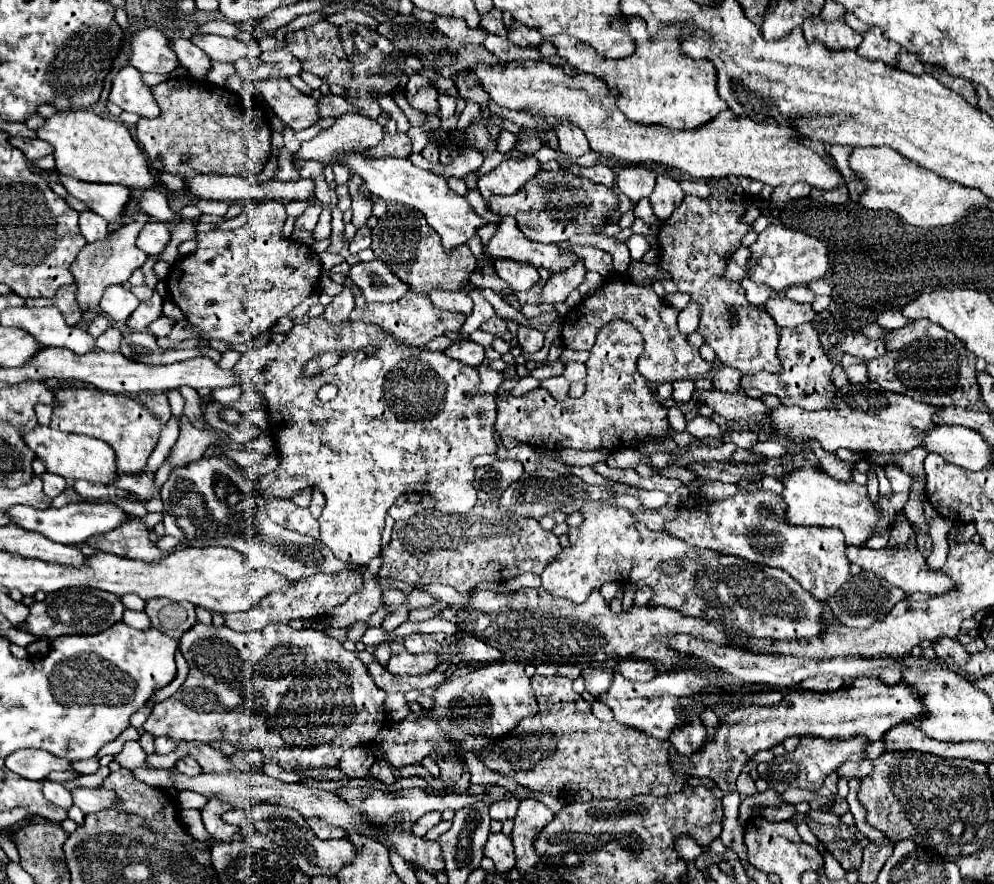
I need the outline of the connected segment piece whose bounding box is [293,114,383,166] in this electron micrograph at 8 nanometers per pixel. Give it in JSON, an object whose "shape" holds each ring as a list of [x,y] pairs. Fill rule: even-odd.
{"shape":[[[345,114],[335,120],[327,130],[321,130],[309,142],[301,142],[301,148],[293,154],[295,160],[315,160],[325,166],[341,164],[339,156],[353,152],[355,148],[373,148],[381,142],[381,126],[361,114]]]}

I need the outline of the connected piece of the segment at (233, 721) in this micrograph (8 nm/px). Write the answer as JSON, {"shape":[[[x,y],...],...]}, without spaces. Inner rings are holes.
{"shape":[[[197,622],[189,632],[183,634],[179,648],[189,664],[189,676],[183,682],[183,686],[167,700],[155,704],[155,708],[151,710],[147,722],[143,724],[145,732],[153,734],[153,736],[167,736],[171,740],[199,740],[199,742],[215,742],[215,740],[223,740],[233,744],[237,750],[257,750],[261,752],[265,758],[269,758],[271,762],[277,762],[283,770],[287,772],[295,772],[299,768],[333,768],[339,764],[339,758],[345,750],[349,748],[357,748],[357,746],[371,746],[375,742],[375,736],[379,734],[379,730],[383,728],[385,722],[385,708],[383,702],[387,698],[387,692],[383,692],[381,688],[375,686],[373,678],[369,676],[365,664],[355,656],[355,652],[347,652],[341,642],[337,642],[335,638],[319,632],[319,630],[293,630],[287,624],[267,624],[263,630],[253,630],[253,632],[235,632],[227,626],[205,626],[201,622]]]}

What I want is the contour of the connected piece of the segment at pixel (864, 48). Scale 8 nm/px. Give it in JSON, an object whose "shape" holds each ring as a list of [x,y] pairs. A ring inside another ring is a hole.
{"shape":[[[869,28],[869,32],[863,36],[861,48],[857,50],[859,56],[871,58],[871,60],[883,60],[885,64],[891,64],[891,68],[897,68],[897,56],[901,52],[901,46],[889,40],[883,40],[883,34],[879,28]]]}

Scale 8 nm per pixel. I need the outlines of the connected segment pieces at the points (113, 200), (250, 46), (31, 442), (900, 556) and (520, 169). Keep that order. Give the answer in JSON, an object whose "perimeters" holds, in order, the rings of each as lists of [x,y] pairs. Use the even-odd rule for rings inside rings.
{"perimeters":[[[[63,174],[61,184],[69,190],[71,196],[87,202],[95,214],[103,216],[111,224],[121,222],[125,206],[131,200],[131,190],[117,184],[87,184]]],[[[195,34],[191,42],[199,46],[209,58],[219,62],[235,64],[241,58],[255,58],[261,54],[257,40],[239,40],[239,38],[225,38],[215,34],[205,34],[205,36]]],[[[37,426],[33,432],[25,434],[23,440],[35,452],[35,456],[45,462],[47,470],[63,476],[69,486],[77,478],[83,478],[83,480],[89,480],[89,482],[99,482],[99,484],[111,484],[117,478],[115,452],[103,440],[97,440],[97,438],[91,438],[91,436],[81,436],[81,434],[59,432],[59,430],[53,430],[49,426]]],[[[847,546],[847,558],[849,562],[861,566],[863,570],[871,570],[877,576],[881,576],[883,580],[887,580],[889,584],[901,588],[907,594],[913,592],[927,592],[931,596],[939,596],[943,592],[949,592],[951,588],[955,588],[955,582],[941,572],[931,572],[931,568],[927,568],[927,560],[923,558],[923,554],[919,550],[907,550],[907,548],[881,548],[881,550],[871,550],[867,546]]],[[[527,156],[525,160],[507,158],[497,168],[493,168],[489,174],[479,176],[477,188],[485,202],[495,196],[511,196],[515,194],[527,180],[531,180],[539,172],[539,162],[533,156]]]]}

